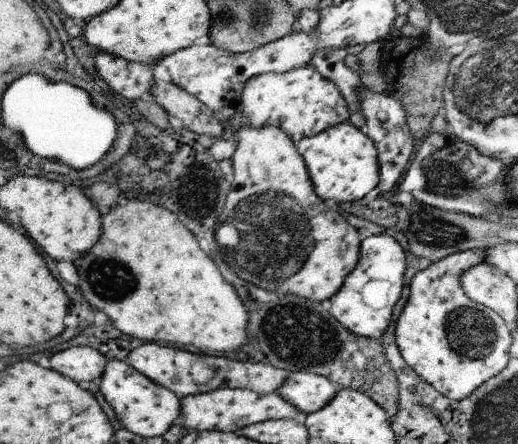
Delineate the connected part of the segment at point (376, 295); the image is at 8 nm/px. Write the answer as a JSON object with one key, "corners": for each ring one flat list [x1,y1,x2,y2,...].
{"corners":[[389,235,363,238,359,263,344,281,340,291,330,299,332,316,354,334,380,339,391,323,393,308,401,297,403,287,407,287,403,281,406,269,405,251,397,239]]}

